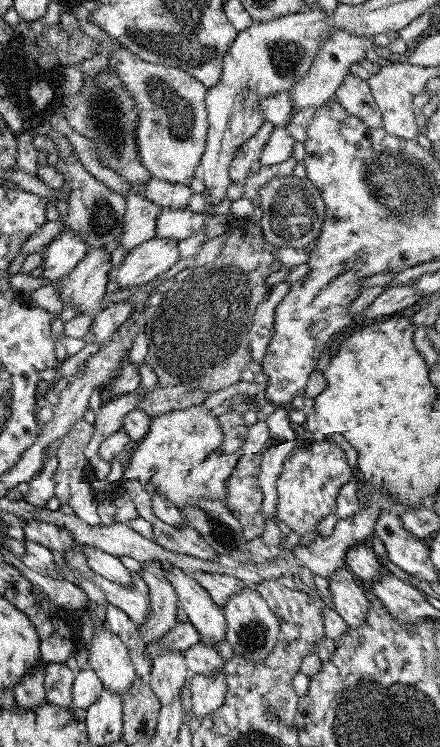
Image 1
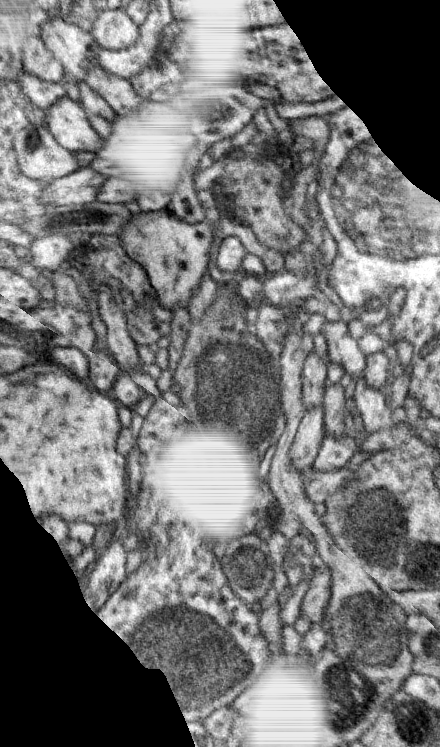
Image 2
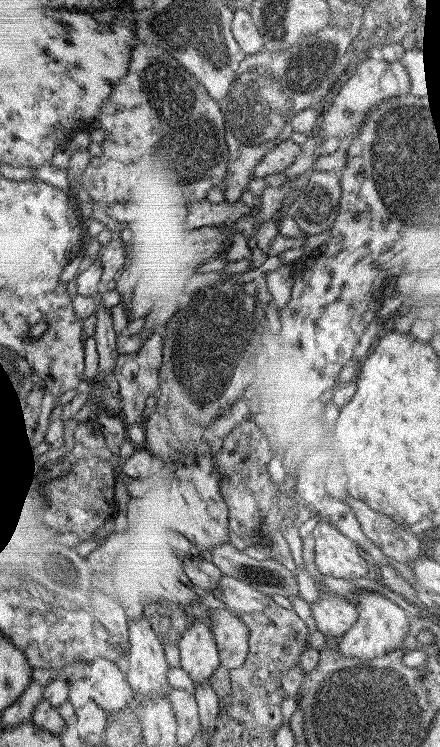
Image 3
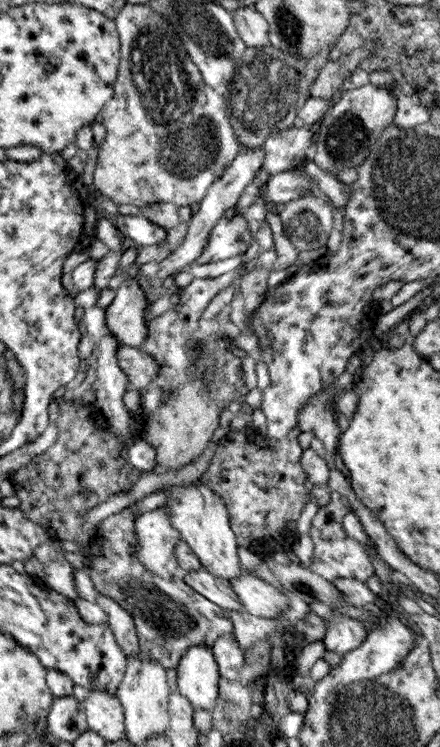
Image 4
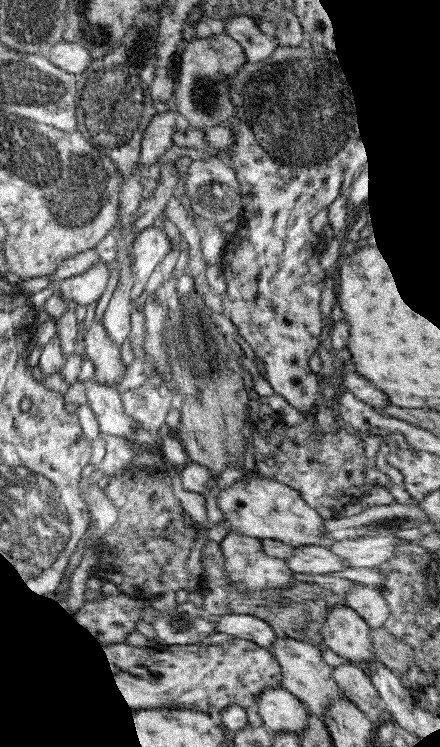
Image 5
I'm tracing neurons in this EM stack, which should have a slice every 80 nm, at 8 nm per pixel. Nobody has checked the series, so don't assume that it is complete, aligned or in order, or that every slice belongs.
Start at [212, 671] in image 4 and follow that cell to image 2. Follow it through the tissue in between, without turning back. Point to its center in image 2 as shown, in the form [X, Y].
[66, 119]

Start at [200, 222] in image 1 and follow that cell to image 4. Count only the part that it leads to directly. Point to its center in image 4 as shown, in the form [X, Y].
[134, 228]

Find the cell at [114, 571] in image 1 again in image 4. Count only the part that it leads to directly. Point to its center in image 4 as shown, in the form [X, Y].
[124, 633]

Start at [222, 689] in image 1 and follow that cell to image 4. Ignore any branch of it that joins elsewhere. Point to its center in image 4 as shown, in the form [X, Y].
[183, 738]

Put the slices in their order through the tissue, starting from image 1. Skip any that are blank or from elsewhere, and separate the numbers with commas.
1, 2, 3, 5, 4

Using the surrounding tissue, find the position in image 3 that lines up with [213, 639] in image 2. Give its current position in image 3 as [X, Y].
[388, 160]

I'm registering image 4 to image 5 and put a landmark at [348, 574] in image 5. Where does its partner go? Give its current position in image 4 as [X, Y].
[227, 610]

